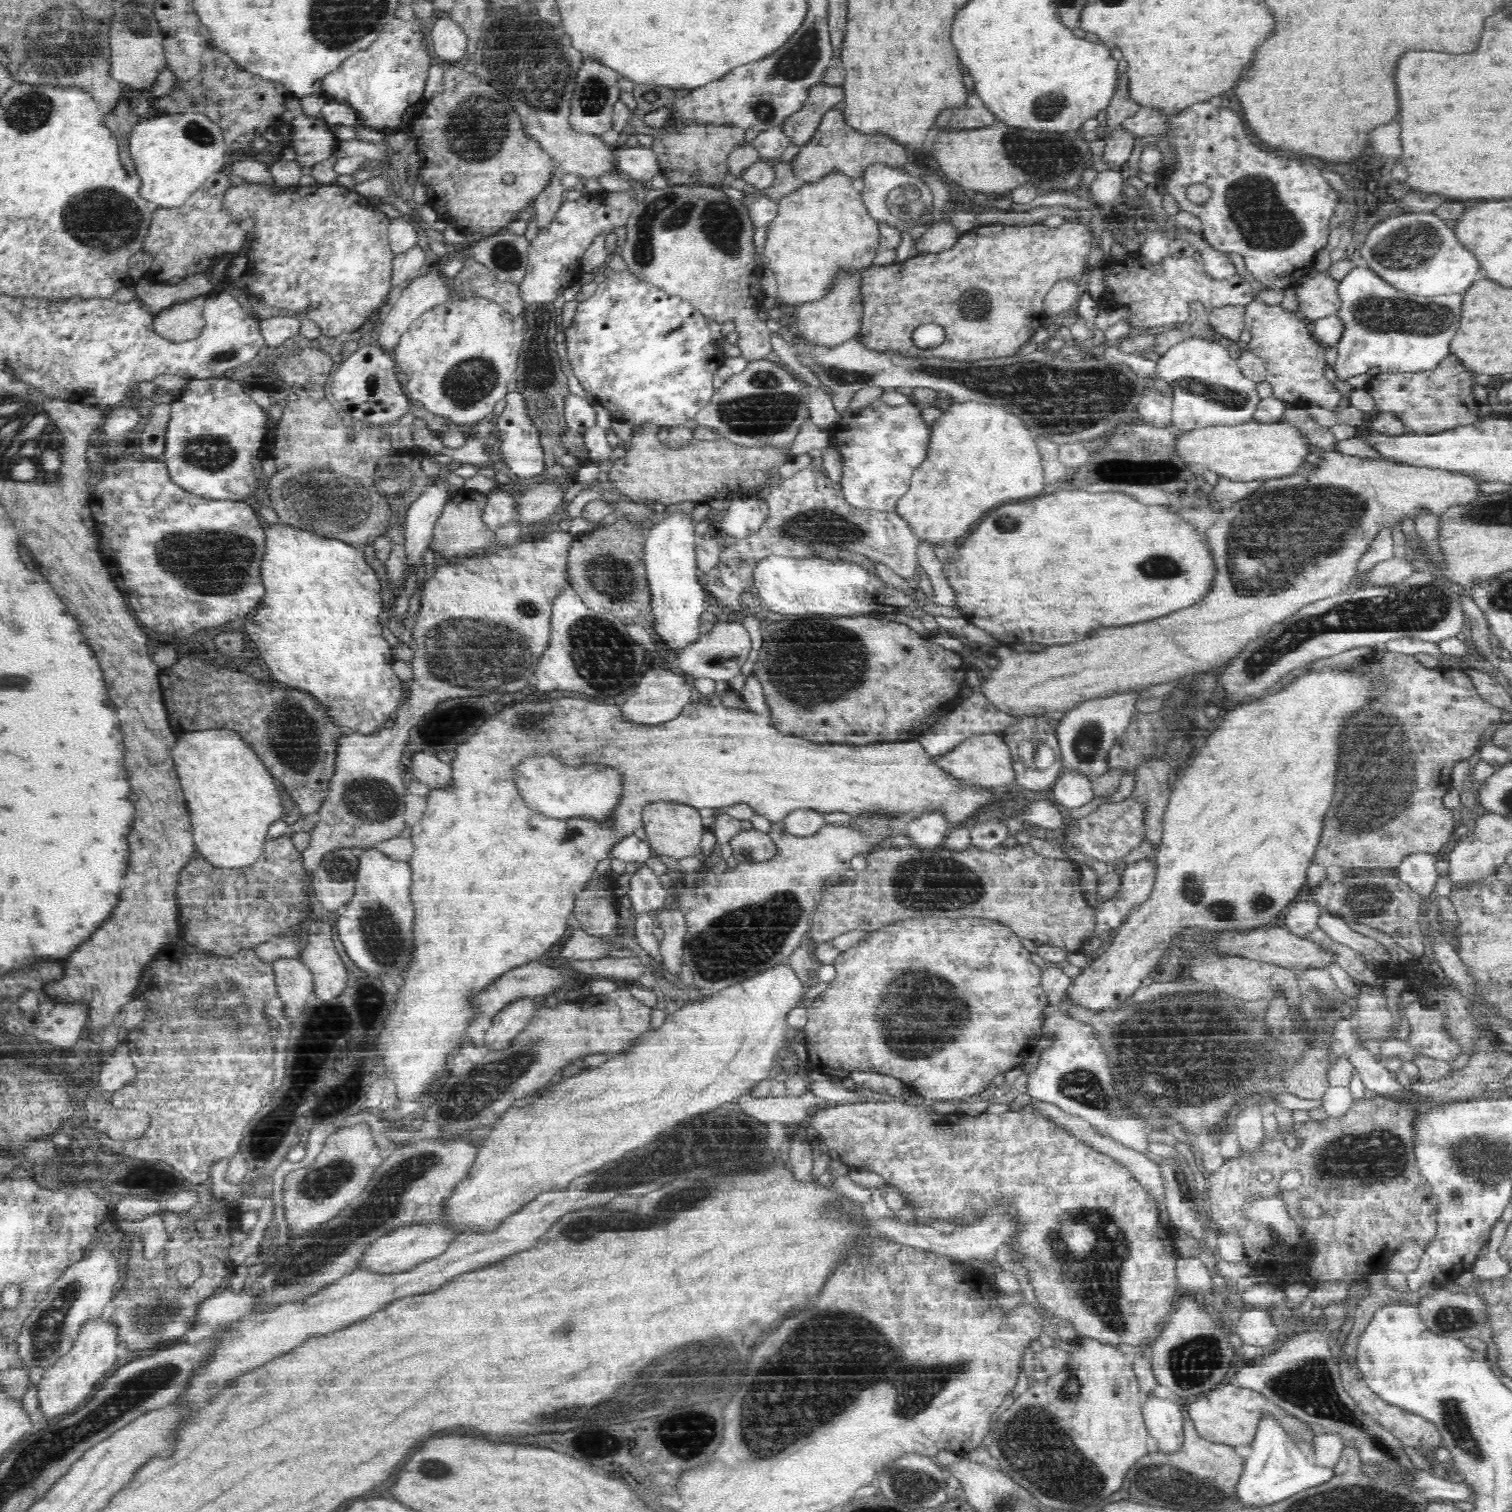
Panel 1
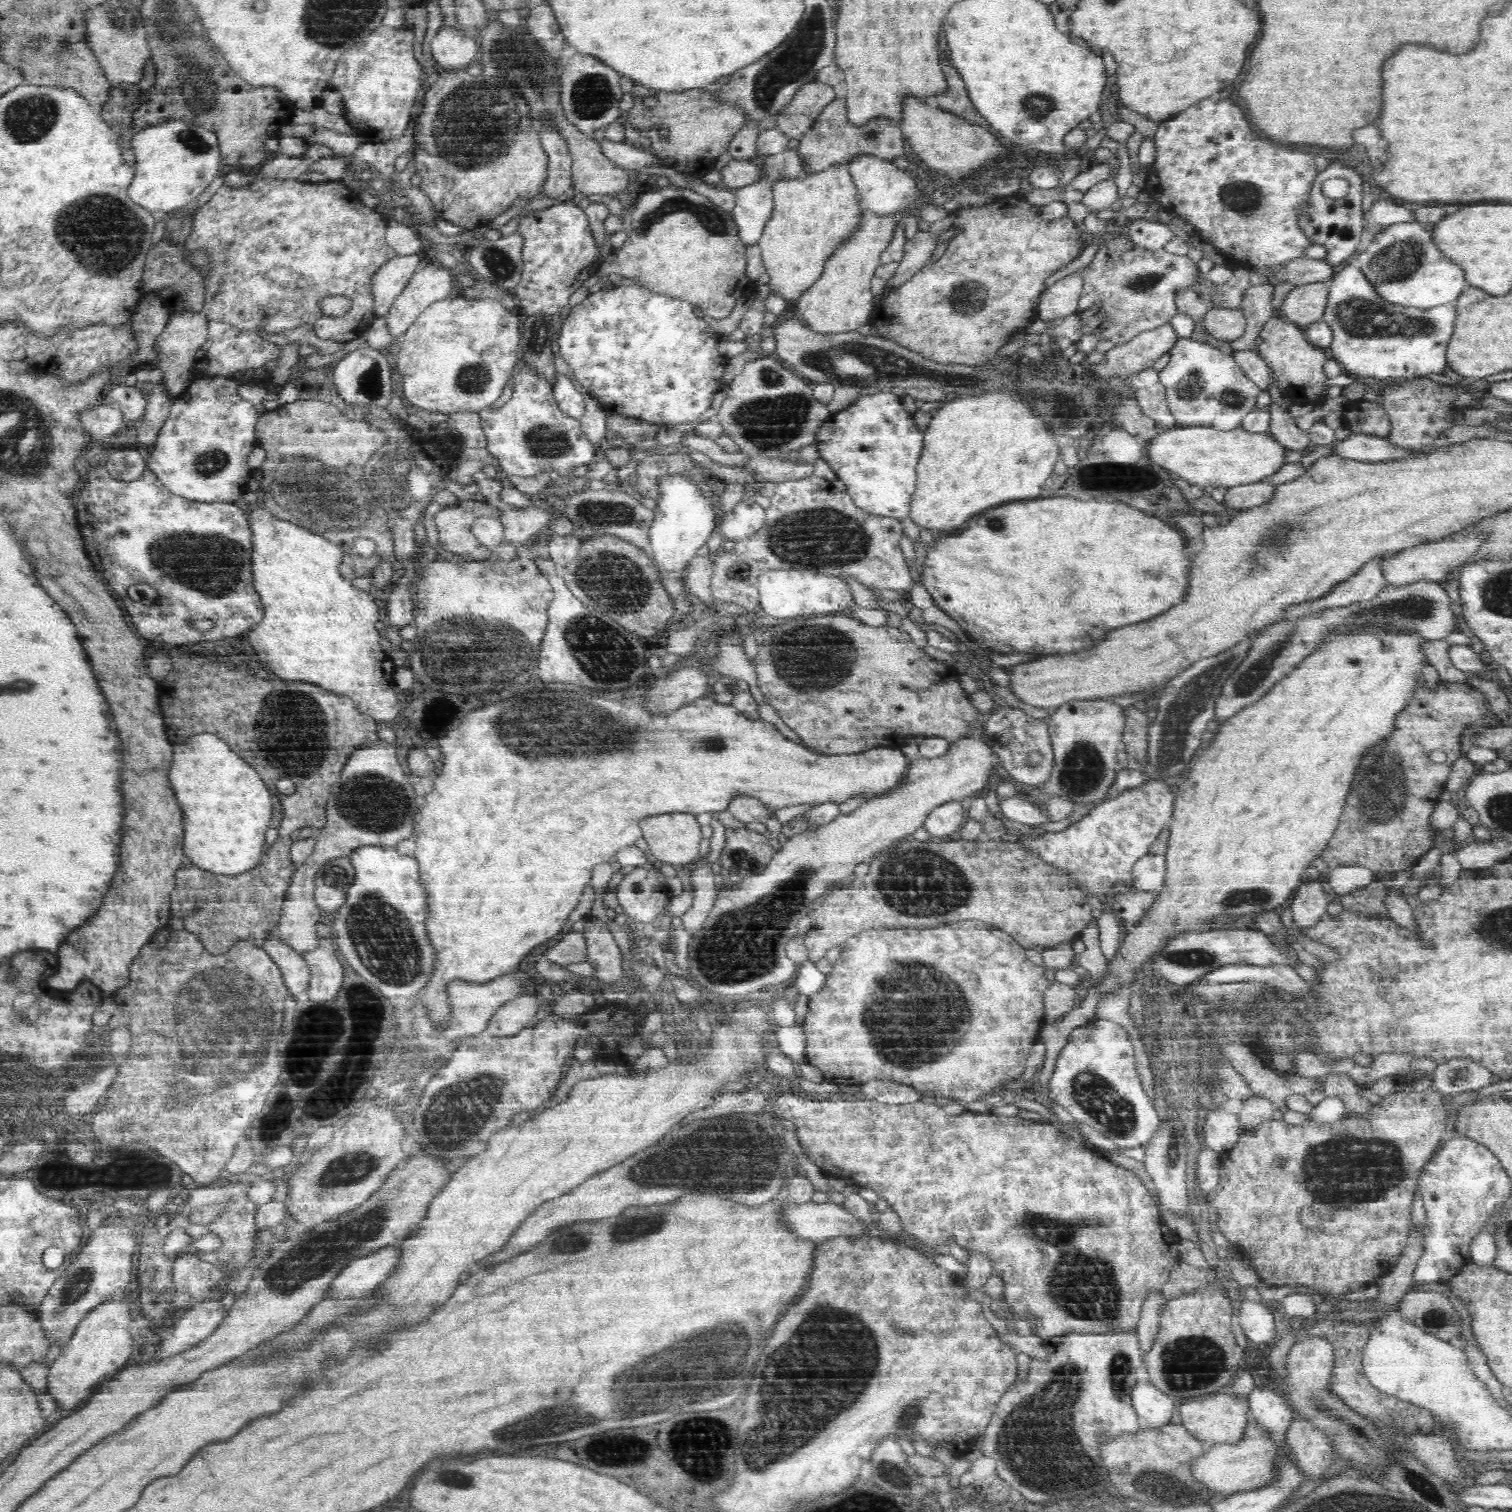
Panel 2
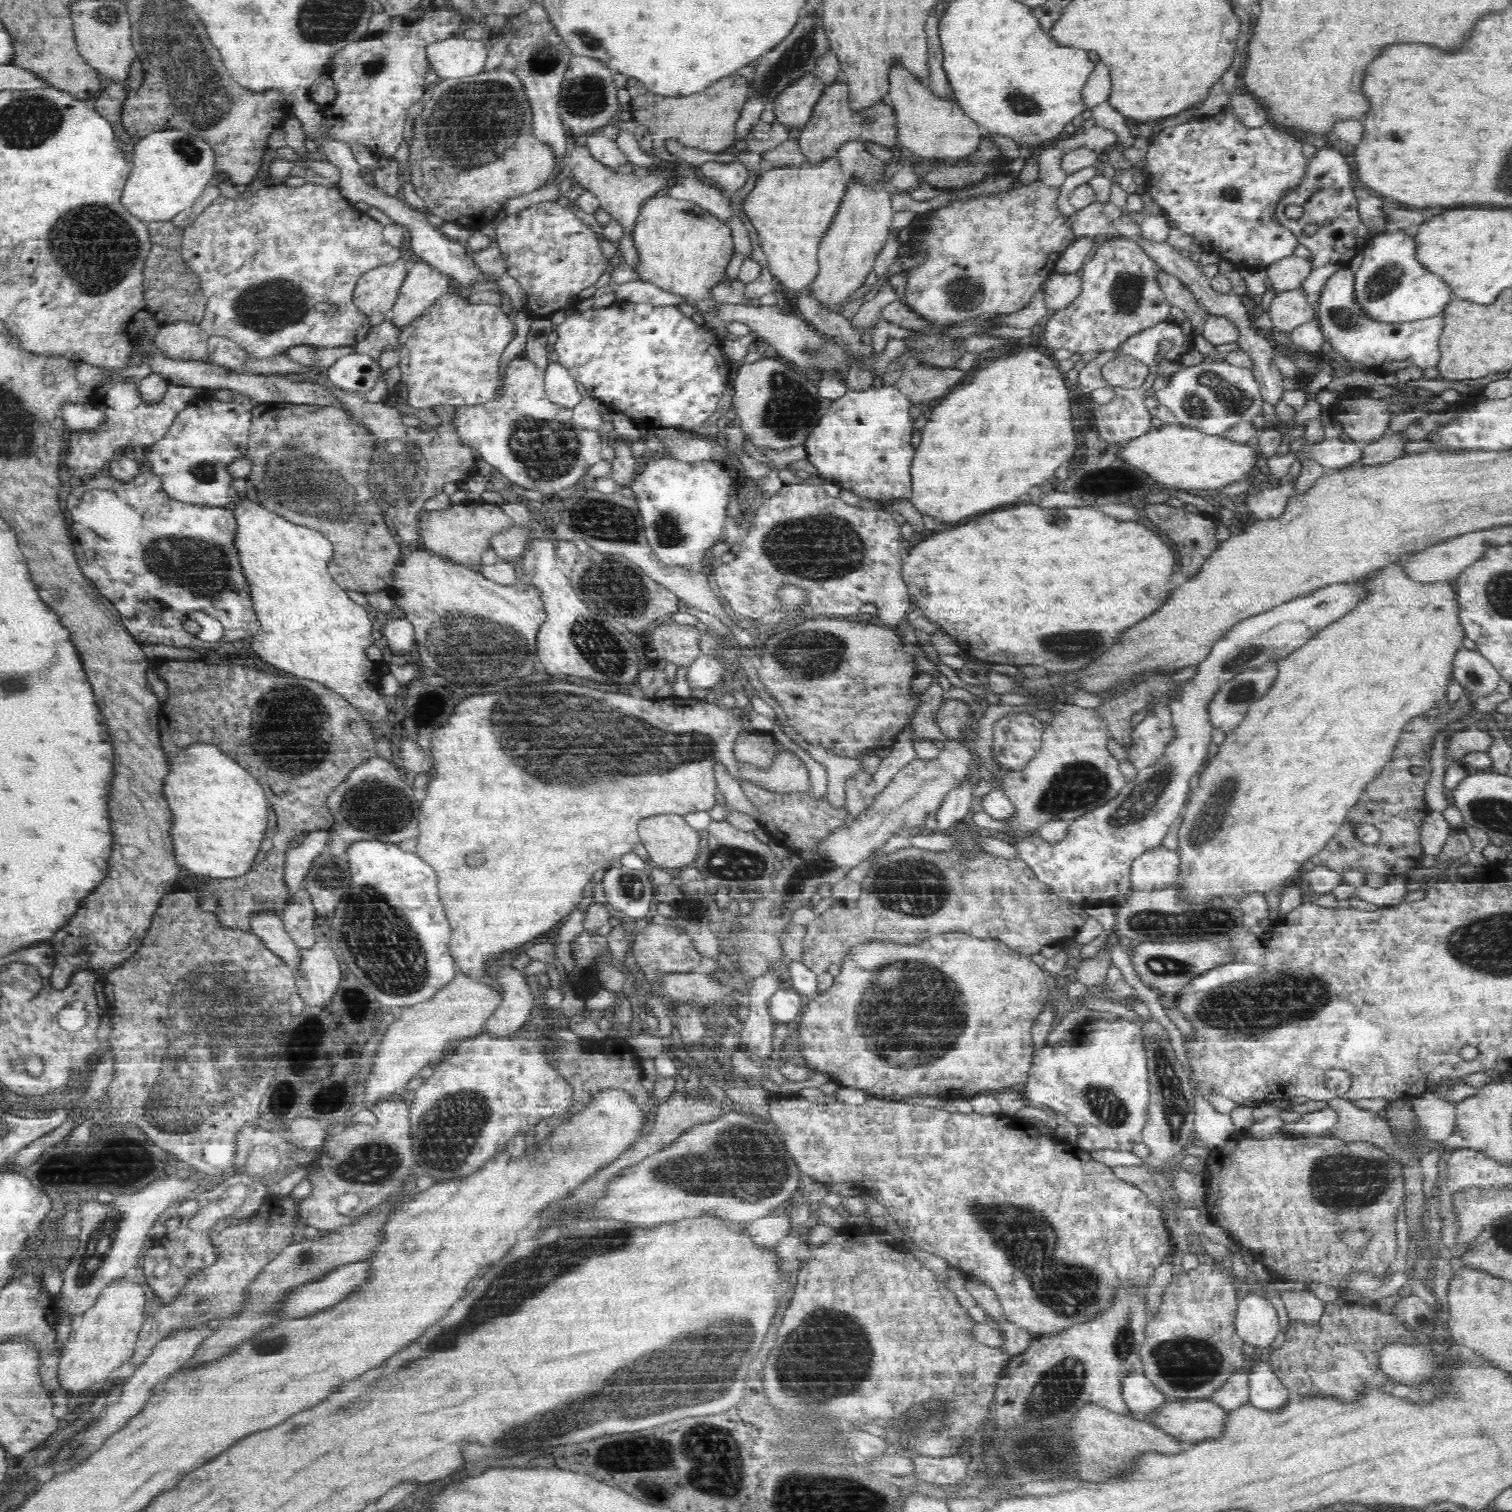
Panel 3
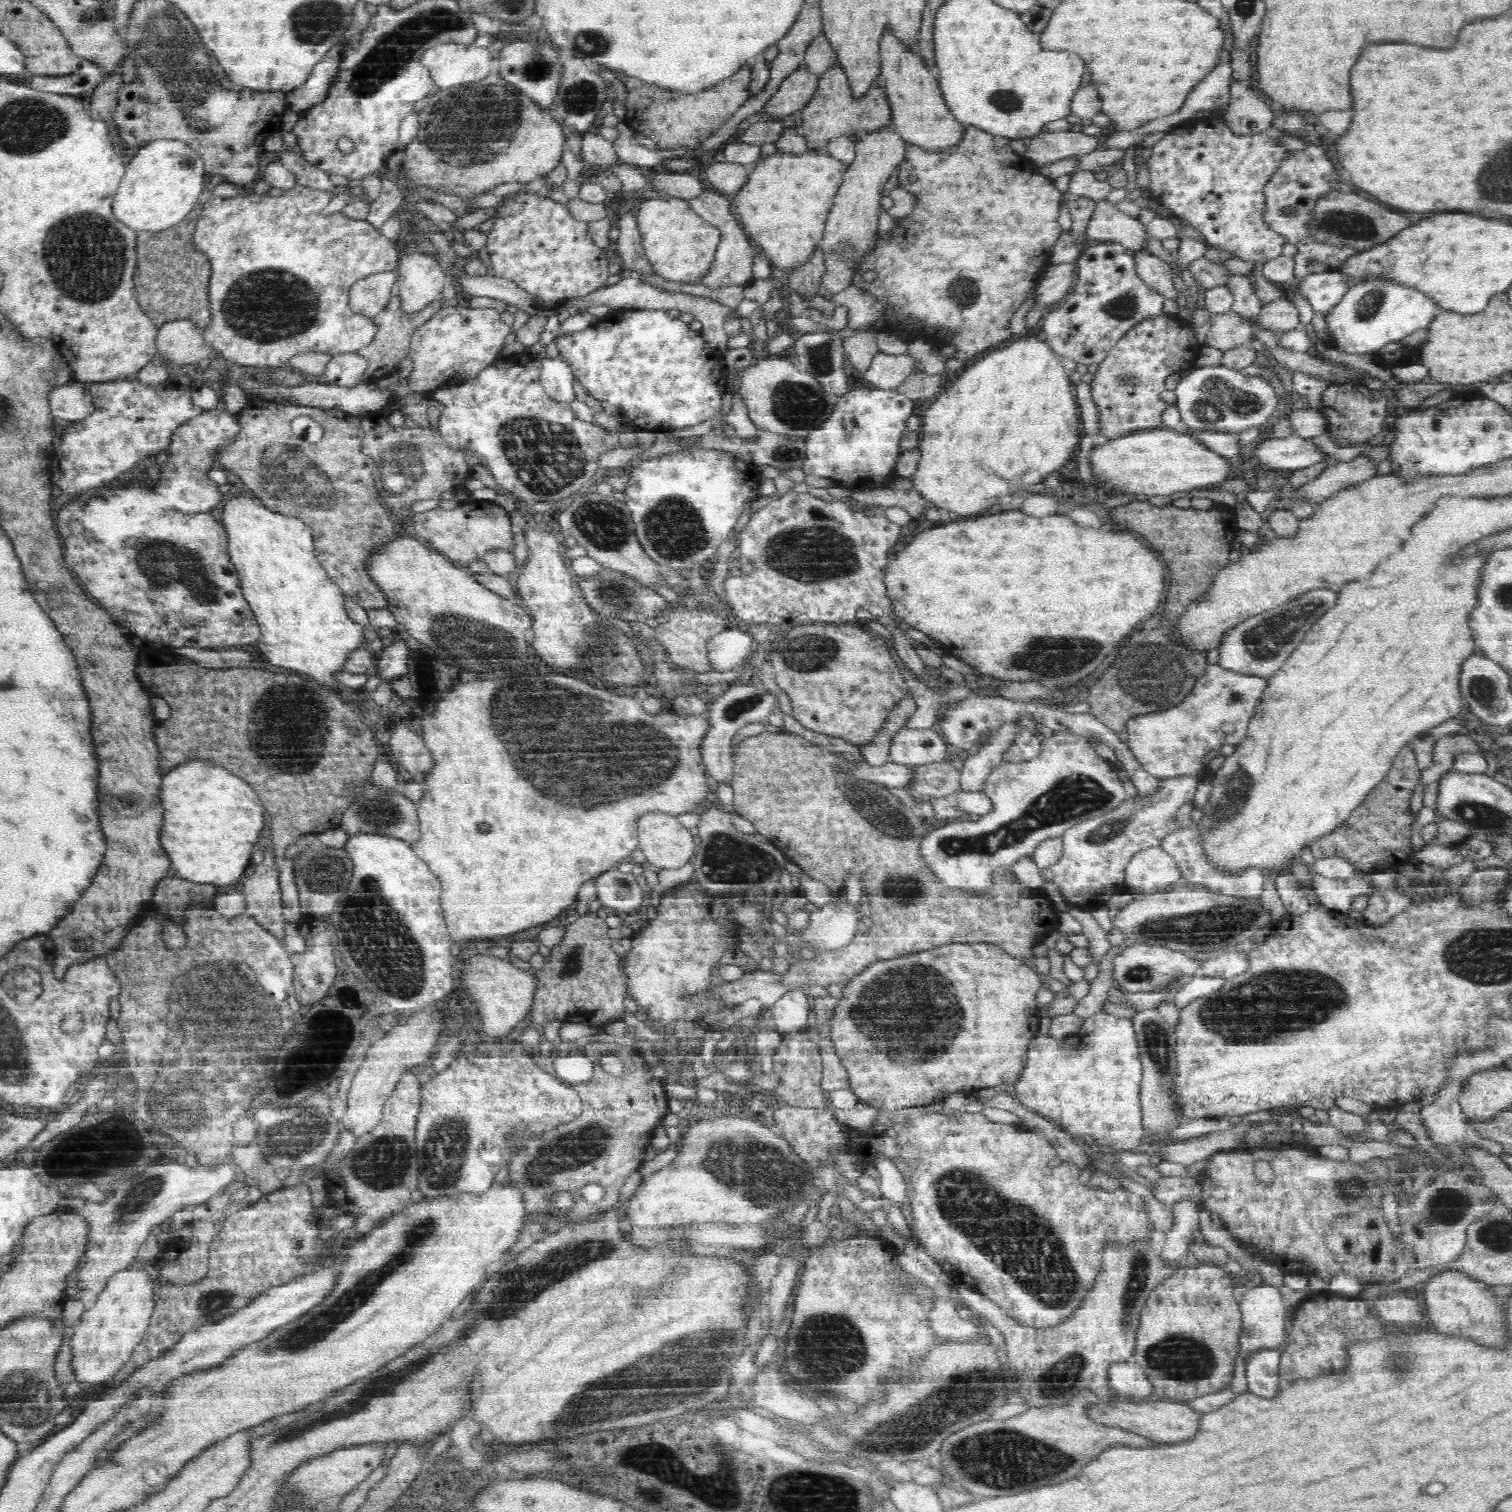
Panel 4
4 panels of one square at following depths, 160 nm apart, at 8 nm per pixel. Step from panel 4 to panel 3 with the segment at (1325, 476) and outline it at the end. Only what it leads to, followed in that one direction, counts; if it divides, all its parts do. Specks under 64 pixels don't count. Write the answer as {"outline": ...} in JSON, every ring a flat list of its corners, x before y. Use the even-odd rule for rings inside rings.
{"outline":[[1402,431,1392,432,1390,435,1384,435,1378,440,1365,444,1365,457,1360,465,1378,465,1404,456,1410,440,1402,434]]}

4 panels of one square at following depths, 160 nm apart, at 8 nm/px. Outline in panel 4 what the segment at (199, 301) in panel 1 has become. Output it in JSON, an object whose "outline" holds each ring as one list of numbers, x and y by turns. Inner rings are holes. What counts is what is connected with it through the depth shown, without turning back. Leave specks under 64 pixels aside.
{"outline":[[188,320,163,324,156,339,159,361,173,365,195,364,206,356,215,356,201,329]]}

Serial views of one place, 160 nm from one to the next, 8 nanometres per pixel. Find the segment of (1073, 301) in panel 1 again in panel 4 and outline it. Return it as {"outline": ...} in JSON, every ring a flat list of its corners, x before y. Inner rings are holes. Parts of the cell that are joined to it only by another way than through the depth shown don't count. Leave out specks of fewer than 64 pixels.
{"outline":[[1075,261,1053,264,1037,284,1032,306,1040,305,1052,309,1059,305,1074,290,1076,272]]}

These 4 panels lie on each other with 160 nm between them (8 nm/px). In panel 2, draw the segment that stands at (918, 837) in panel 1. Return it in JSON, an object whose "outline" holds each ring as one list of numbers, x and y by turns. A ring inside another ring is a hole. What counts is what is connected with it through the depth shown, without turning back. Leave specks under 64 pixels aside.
{"outline":[[953,801,934,808,922,822,922,828,929,838,947,840,958,833,960,826,967,821,966,804]]}

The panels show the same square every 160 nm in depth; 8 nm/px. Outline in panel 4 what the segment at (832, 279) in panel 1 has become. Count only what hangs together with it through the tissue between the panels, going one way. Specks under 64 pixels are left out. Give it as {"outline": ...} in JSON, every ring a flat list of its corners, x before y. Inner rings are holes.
{"outline":[[810,151,802,156,772,153,763,161,755,163,755,169,750,173,747,186,736,193,734,200,731,201,732,210,743,221,743,229,755,247,776,268,785,270,790,278,794,271,799,271,816,256,827,218,842,185,847,166,826,152,810,153]]}

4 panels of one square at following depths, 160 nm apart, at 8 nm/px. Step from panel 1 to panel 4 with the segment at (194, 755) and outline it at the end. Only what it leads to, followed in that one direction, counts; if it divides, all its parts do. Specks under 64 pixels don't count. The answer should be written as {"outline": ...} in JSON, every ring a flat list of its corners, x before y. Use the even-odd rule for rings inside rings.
{"outline":[[198,757,198,760,182,762,163,775,159,798,164,808,164,826,159,841,172,861,174,875,194,882,224,886,234,883,246,872,258,835,266,826,262,800,247,780,228,772,217,760,210,762]]}

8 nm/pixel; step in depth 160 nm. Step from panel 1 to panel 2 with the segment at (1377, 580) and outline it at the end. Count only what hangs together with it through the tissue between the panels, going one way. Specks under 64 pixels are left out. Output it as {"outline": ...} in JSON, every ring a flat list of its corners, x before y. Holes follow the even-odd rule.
{"outline":[[1466,533,1463,535,1453,534,1449,541,1436,541,1429,545,1411,546,1402,549,1392,555,1391,558,1384,559,1381,564,1382,574,1387,583,1394,586,1402,586,1416,582,1416,580,1435,580,1443,582,1450,570,1458,572,1464,560,1482,544,1482,537]]}

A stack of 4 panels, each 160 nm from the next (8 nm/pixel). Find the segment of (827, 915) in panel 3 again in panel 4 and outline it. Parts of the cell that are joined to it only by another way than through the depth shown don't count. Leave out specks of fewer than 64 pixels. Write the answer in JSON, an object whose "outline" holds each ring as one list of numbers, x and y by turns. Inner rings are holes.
{"outline":[[762,732,758,736,748,736,740,740,739,744,736,744,735,749,735,777,733,778,732,786,734,790,734,808,735,813,742,815,744,818,747,818,755,826,757,832,765,836,768,841,778,848,778,850,784,853,787,859,796,863,799,868,804,871,806,874,809,874,812,878,820,880,827,884,831,890,834,892,834,895,841,893,842,891,842,882,846,874,851,871,853,874,856,874,858,877,861,877,865,882,865,891,863,898,864,912,870,917,870,926,864,926,866,932,862,933,856,928,854,930,854,936,845,946,839,947,838,949,824,949,824,947,818,947,815,950,814,958,810,960,802,960,799,955,793,960,791,969,781,978,783,983,776,983,776,977,770,973,770,971,760,971,760,969,749,972,742,972,740,978,736,980,726,980,724,978,719,978,714,976,710,982,710,986,702,988,702,990,694,990,694,992,684,992,682,994,682,999,692,1003,692,1005,699,1005,702,1003,720,1003,721,1006,734,1007,736,1005,742,1004,748,998,756,998,767,1007,771,1007,786,990,789,988,797,988,800,984,817,984,818,986,829,986,832,983,846,984,848,976,856,974,860,968,864,968,868,962,876,960,876,958,888,958,890,956,902,956,902,954,908,954,908,952,918,952,924,950,924,948,934,948,934,946,940,946,940,944,947,943,995,943,998,947,1002,948,1008,954,1011,954,1013,957,1018,958,1029,958,1032,959,1034,956,1037,956,1040,953,1040,950,1043,947,1044,940,1050,932,1054,932,1055,929,1059,928,1060,924,1060,915,1061,913,1056,911,1052,900,1048,899,1045,894,1043,887,1032,887,1020,882,1020,879,1017,877,1017,874,1010,869,1008,866,996,866,990,874,990,884,986,884,982,890,968,890,967,888,948,886,943,883,943,880,935,874,933,868,929,866,925,856,921,853,921,844,923,841,924,828,921,825,921,817,914,810,907,810,904,807,904,804,900,802,895,796,893,796,889,791,887,791,884,786,879,786,868,781,856,780,850,777,842,777,838,775,832,767,830,767,830,762,845,762,846,760,833,752,827,751,826,749,820,749,815,744,812,744,806,741,800,736,789,736,788,734,779,733,774,734,774,732]]}

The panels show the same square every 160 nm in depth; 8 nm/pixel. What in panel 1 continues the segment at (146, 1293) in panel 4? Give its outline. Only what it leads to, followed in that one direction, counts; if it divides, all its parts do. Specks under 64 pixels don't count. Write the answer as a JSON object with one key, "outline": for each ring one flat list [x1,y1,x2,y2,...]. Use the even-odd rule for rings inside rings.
{"outline":[[102,1320,84,1324,80,1329,72,1348,68,1354,58,1358,58,1362,48,1367,41,1380,36,1381,38,1386,38,1408,42,1417,50,1420,65,1412,74,1412,84,1406,92,1394,101,1386,100,1382,113,1370,116,1364,116,1327]]}

